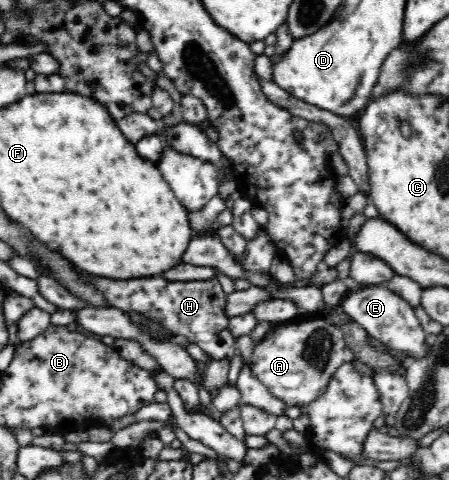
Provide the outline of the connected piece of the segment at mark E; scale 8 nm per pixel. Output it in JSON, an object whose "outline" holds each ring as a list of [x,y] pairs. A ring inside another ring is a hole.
{"outline":[[[368,285],[364,289],[350,291],[340,304],[344,313],[355,323],[361,325],[369,336],[375,337],[385,346],[411,356],[411,360],[424,357],[430,347],[425,345],[427,333],[423,331],[421,322],[415,317],[414,308],[401,296],[387,287]]]}

